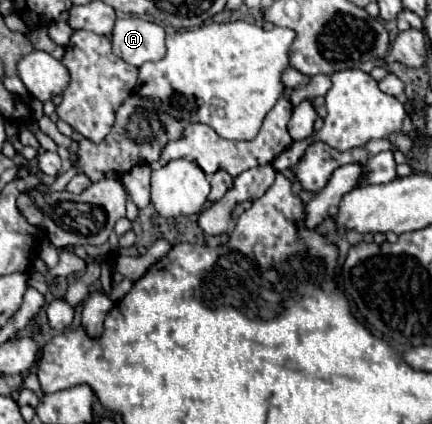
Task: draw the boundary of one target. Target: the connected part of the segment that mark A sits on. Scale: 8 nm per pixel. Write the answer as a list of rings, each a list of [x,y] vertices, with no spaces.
[[[123,17],[115,21],[111,43],[117,57],[141,67],[145,61],[159,61],[165,55],[165,29],[141,17]]]

